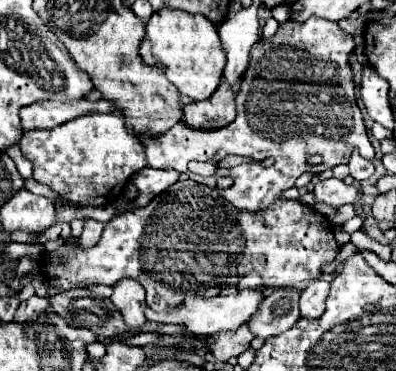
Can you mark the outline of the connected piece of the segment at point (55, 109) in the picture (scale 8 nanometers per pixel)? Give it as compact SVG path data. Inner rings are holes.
M109 100L99 102L37 102L21 108L21 124L23 130L35 130L35 128L53 128L57 124L63 124L67 120L73 120L77 116L89 114L89 112L113 112L115 106Z

